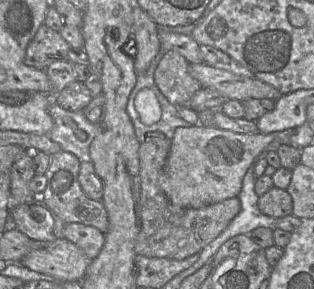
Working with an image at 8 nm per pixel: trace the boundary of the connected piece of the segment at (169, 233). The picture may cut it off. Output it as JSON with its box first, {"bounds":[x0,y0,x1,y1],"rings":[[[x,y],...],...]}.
{"bounds":[134,132,241,260],"rings":[[[159,132],[147,133],[145,141],[139,145],[141,192],[137,203],[139,232],[134,249],[137,255],[149,258],[181,260],[200,252],[218,237],[240,212],[241,202],[238,197],[233,197],[197,209],[172,204],[159,185],[159,175],[170,147],[171,140]]]}

